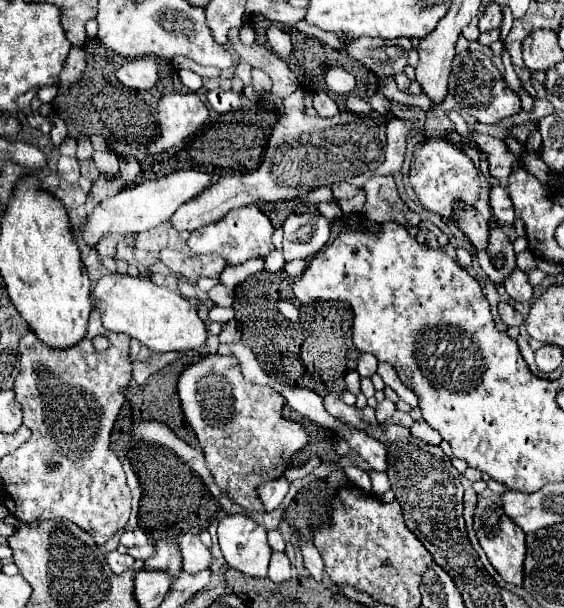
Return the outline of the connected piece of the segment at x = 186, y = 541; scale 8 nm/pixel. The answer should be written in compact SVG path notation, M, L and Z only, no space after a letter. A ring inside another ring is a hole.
M185 533L181 537L181 553L183 553L183 569L187 573L197 573L203 569L209 569L213 563L211 549L205 547L199 539L199 535Z

